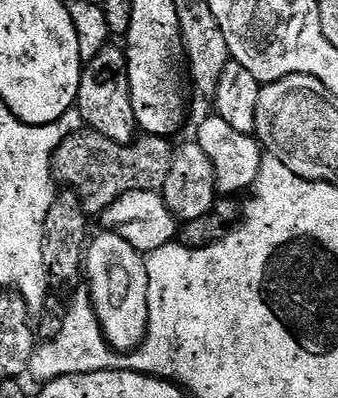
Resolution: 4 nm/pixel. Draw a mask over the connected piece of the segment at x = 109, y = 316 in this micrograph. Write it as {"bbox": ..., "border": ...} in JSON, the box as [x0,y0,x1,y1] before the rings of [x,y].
{"bbox":[84,232,148,354],"border":[[[115,232],[99,233],[84,252],[84,276],[90,279],[88,295],[110,347],[125,354],[141,348],[148,330],[148,270],[143,253],[124,242],[124,238]]]}

